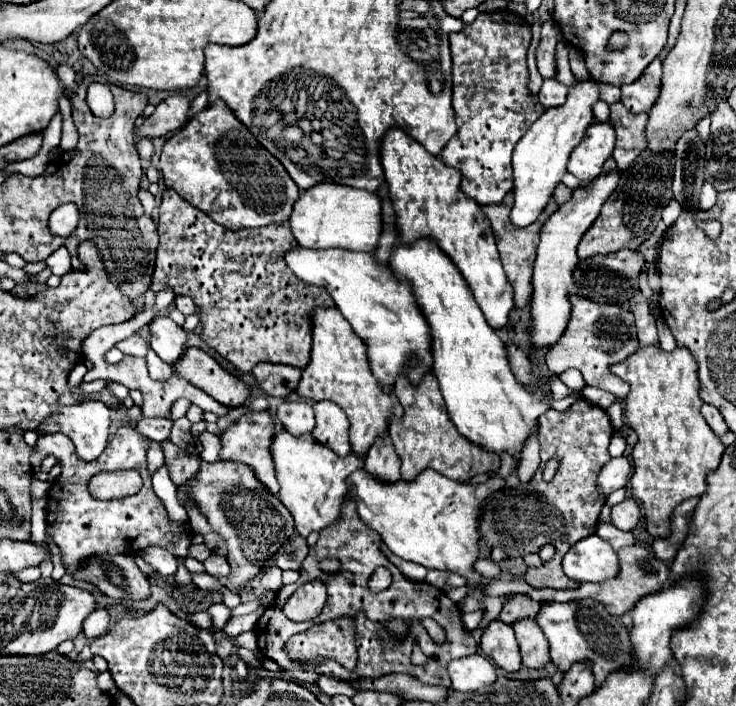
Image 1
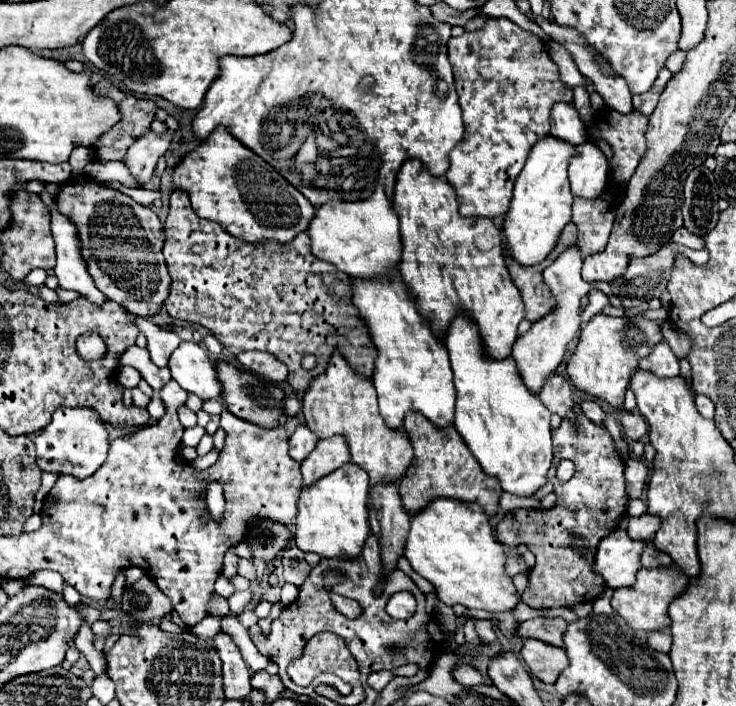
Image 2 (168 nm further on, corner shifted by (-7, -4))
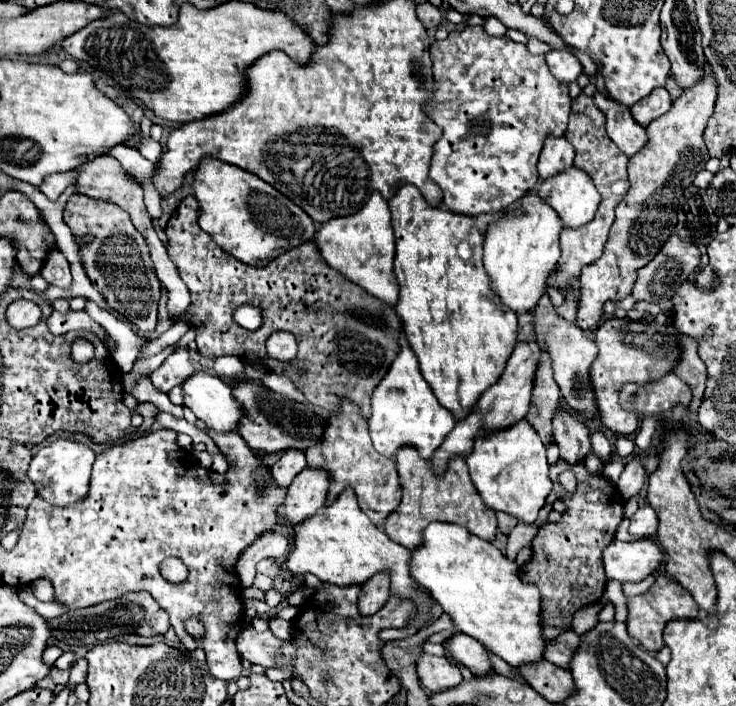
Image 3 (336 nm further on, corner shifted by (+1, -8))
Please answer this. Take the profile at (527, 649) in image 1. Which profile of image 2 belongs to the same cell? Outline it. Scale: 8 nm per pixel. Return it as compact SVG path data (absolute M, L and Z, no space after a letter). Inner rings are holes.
M524 639L522 659L526 661L528 673L548 685L554 685L562 669L566 669L570 663L564 649L550 647L534 639Z

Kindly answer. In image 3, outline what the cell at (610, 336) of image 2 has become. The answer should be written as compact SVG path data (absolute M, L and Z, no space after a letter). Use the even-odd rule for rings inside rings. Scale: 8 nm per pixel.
M606 319L596 331L594 331L594 343L598 347L598 357L594 359L590 367L590 383L594 389L598 415L602 423L620 435L630 435L638 427L638 417L632 411L626 411L618 403L618 391L624 383L634 381L638 385L644 385L648 381L654 381L666 373L672 371L674 363L680 357L678 343L672 335L656 331L652 325L646 325L642 321L630 321L630 319Z

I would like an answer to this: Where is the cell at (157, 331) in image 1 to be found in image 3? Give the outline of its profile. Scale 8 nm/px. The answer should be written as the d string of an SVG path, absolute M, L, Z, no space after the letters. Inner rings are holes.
M194 371L180 383L180 387L184 393L184 405L192 409L192 413L202 419L208 429L236 429L242 407L232 397L232 389L226 381L204 371Z

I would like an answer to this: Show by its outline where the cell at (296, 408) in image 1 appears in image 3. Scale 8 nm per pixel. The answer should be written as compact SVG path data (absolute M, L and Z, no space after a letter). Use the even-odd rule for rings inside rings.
M290 449L286 453L282 453L280 461L276 465L272 465L272 477L276 479L278 485L288 487L292 483L292 479L306 467L306 457L302 451L298 449Z

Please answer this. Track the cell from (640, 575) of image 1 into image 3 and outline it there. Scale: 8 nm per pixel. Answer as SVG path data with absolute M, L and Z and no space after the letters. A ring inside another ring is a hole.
M660 575L656 579L654 587L648 593L626 599L626 605L628 605L628 619L626 619L628 635L638 639L640 645L652 653L656 653L664 645L662 629L668 621L672 621L672 619L696 619L700 615L700 609L694 603L692 595L680 583L676 583L664 575Z

